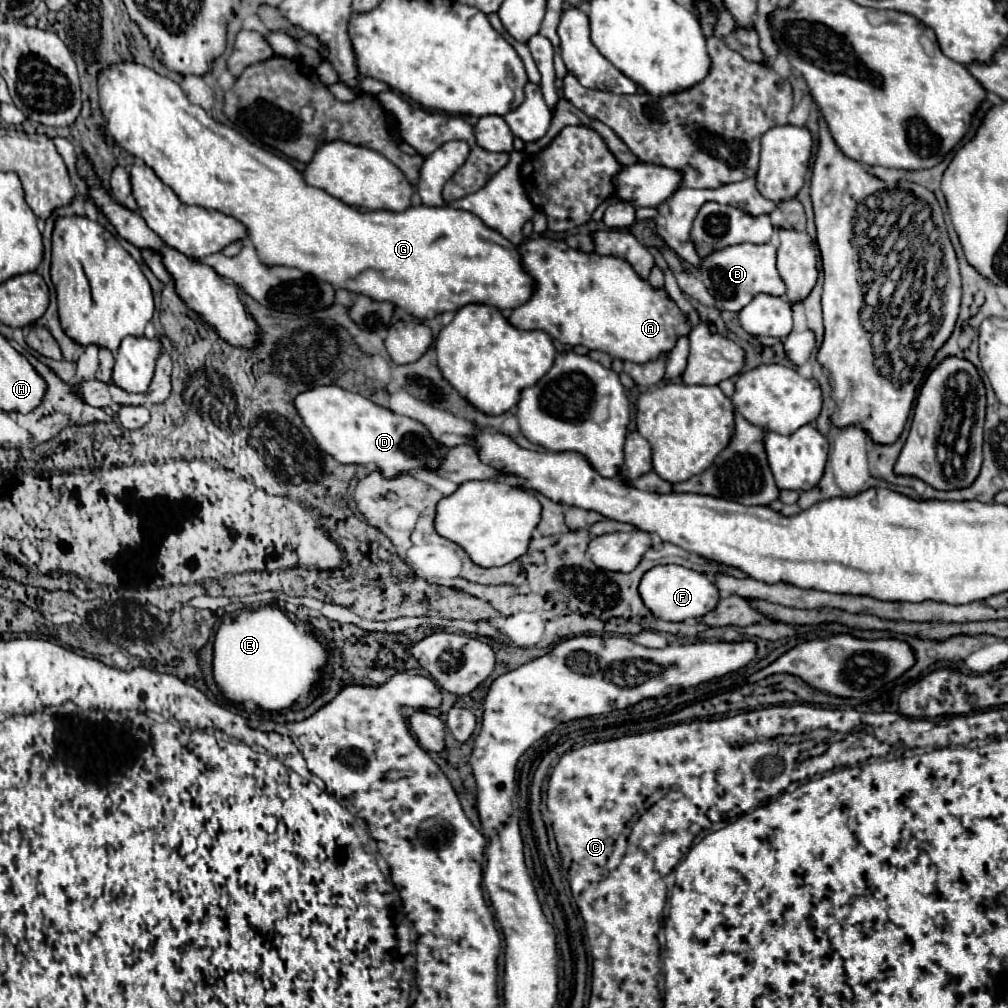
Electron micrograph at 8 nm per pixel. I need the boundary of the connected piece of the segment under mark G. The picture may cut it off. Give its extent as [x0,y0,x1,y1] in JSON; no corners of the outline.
[98,64,534,320]

